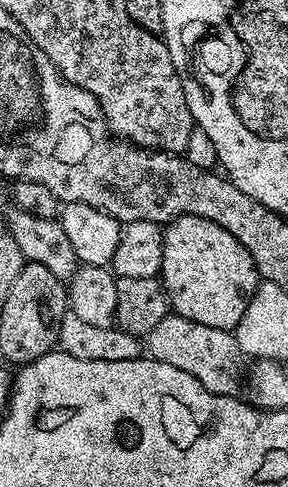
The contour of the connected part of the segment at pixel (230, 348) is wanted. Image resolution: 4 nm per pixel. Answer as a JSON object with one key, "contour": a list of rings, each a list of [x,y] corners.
{"contour":[[[170,315],[162,319],[162,323],[158,323],[158,327],[147,335],[146,353],[153,361],[170,363],[170,367],[178,367],[178,371],[194,375],[194,379],[198,379],[206,391],[214,391],[214,395],[237,396],[246,377],[244,352],[229,330],[202,327],[202,323],[194,323],[185,317]]]}

